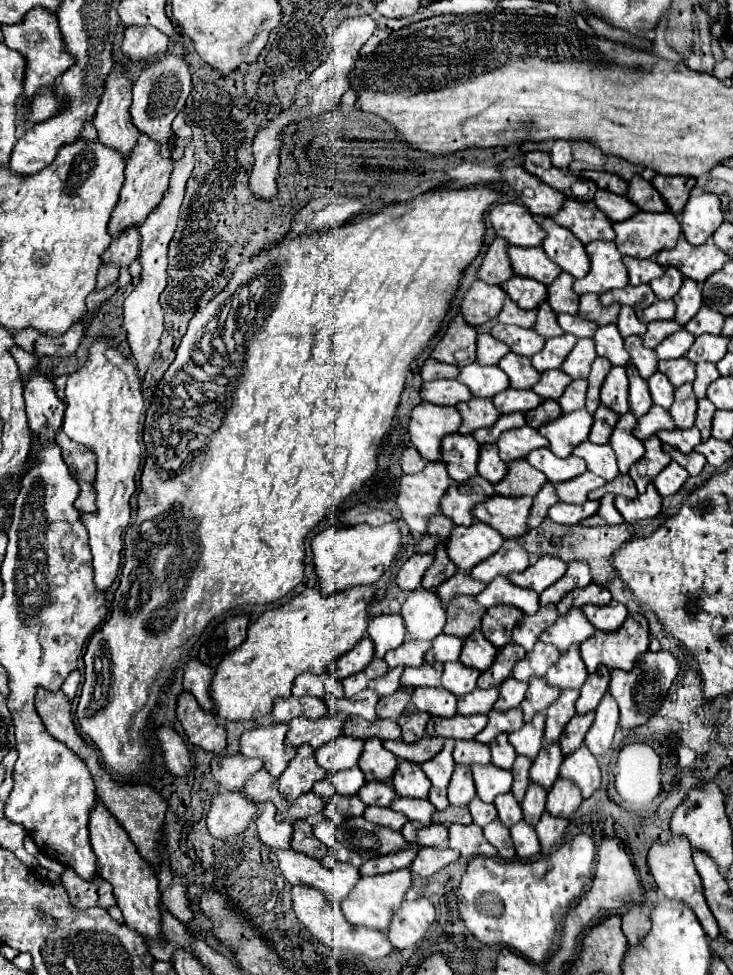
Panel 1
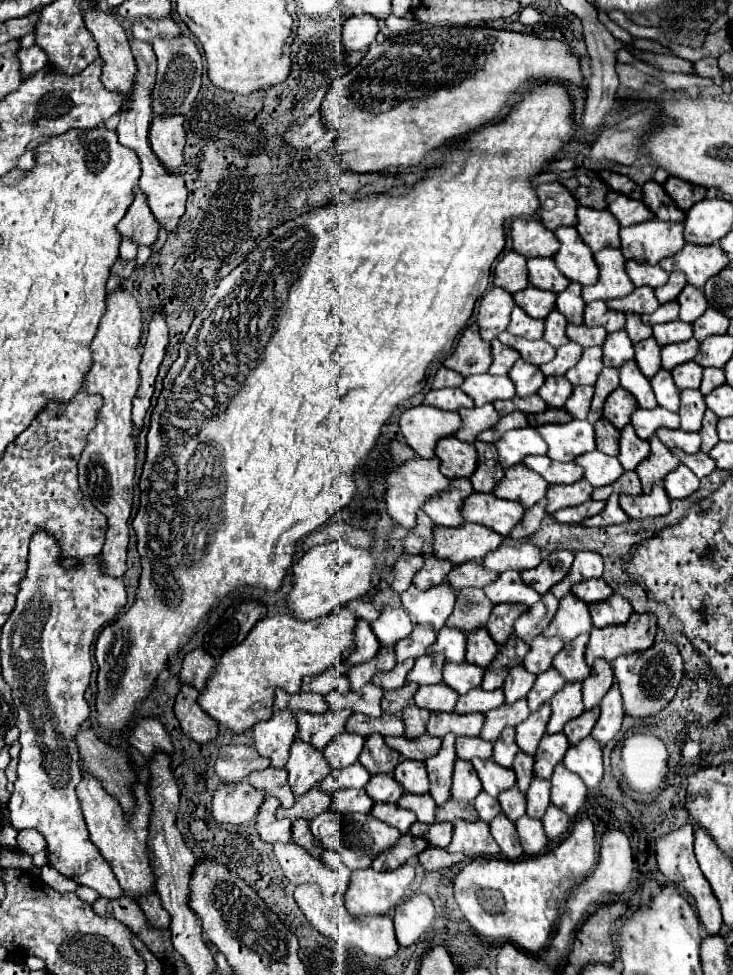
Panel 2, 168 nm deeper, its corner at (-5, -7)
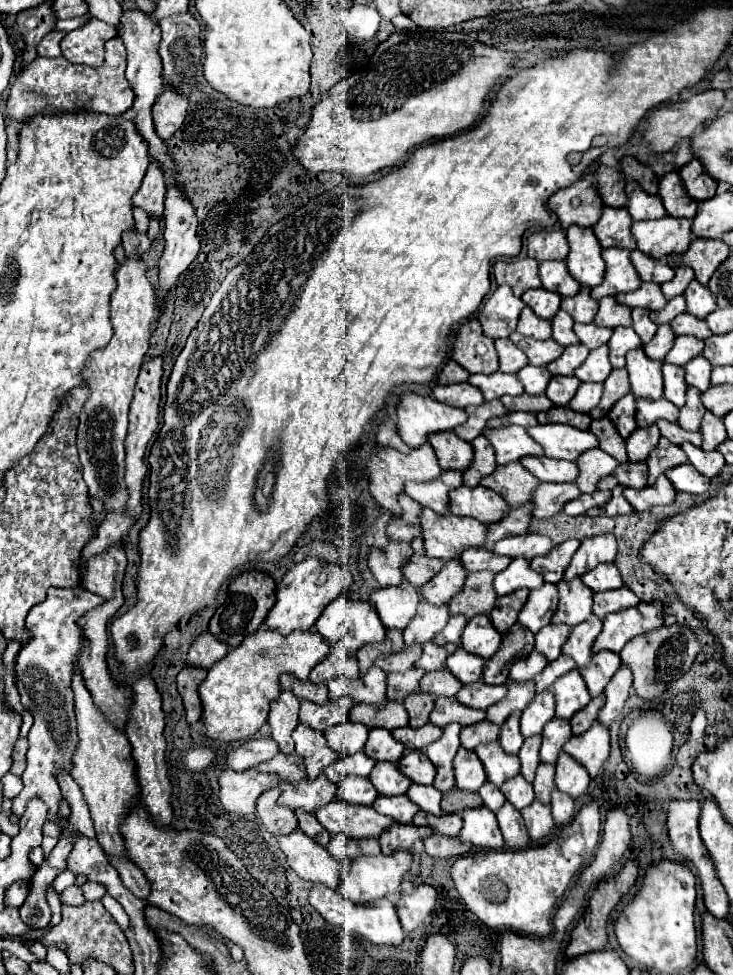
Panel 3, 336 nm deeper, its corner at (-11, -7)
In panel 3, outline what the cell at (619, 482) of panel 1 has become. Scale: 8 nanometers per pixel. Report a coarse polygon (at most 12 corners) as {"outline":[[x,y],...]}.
{"outline":[[625,462],[599,490],[615,486],[641,490],[647,484],[645,462]]}

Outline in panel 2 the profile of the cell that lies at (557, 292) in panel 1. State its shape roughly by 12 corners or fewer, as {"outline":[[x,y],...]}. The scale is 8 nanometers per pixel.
{"outline":[[581,284],[557,294],[557,310],[571,324],[583,322]]}

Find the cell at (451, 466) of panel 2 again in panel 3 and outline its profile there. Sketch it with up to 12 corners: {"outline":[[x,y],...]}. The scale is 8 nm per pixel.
{"outline":[[453,432],[427,436],[443,470],[467,470],[473,462],[469,442]]}

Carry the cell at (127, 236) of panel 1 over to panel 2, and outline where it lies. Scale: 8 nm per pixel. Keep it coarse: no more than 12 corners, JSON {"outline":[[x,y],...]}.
{"outline":[[143,192],[135,194],[123,220],[121,236],[137,246],[157,240],[159,224]]}

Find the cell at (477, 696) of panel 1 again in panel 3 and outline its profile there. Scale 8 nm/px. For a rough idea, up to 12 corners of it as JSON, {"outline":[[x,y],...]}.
{"outline":[[467,684],[455,698],[471,708],[487,710],[507,694],[507,686]]}

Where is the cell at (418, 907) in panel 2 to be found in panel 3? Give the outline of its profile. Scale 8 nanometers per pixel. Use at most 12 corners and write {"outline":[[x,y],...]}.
{"outline":[[419,884],[401,894],[397,914],[407,934],[431,916],[437,892]]}

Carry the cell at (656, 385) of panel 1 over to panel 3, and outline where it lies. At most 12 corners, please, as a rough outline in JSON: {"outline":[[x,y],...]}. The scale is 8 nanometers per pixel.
{"outline":[[663,362],[665,398],[685,402],[685,368]]}

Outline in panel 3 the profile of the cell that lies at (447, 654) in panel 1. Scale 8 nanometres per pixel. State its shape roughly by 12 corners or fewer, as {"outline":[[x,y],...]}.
{"outline":[[451,616],[443,628],[447,642],[461,644],[461,634],[467,624],[463,616]]}

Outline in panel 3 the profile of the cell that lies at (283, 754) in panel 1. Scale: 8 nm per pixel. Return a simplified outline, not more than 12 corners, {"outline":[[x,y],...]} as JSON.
{"outline":[[283,690],[269,712],[271,736],[283,754],[293,752],[299,700]]}

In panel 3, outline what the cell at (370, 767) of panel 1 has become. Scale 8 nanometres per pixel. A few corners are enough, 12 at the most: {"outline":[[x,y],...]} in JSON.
{"outline":[[369,730],[365,754],[399,762],[405,746],[389,730]]}

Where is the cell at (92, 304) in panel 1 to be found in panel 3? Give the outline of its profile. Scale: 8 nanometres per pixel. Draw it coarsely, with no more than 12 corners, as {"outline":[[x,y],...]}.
{"outline":[[135,226],[123,232],[123,248],[127,256],[141,256],[149,250],[147,232]]}

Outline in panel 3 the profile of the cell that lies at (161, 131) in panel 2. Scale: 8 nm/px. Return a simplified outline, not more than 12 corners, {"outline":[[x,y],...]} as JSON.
{"outline":[[171,86],[153,104],[153,124],[167,140],[181,128],[187,98]]}

